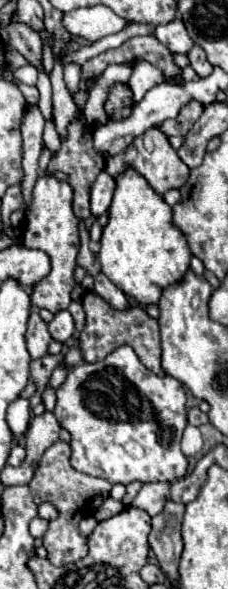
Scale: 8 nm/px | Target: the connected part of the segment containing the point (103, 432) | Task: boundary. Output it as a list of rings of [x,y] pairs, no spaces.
[[[129,345],[115,349],[103,361],[73,367],[57,389],[57,405],[53,415],[59,425],[71,433],[71,465],[93,477],[101,477],[111,485],[129,485],[133,481],[177,481],[187,473],[187,457],[181,453],[179,441],[187,425],[187,395],[183,385],[173,377],[157,377],[147,371]]]

